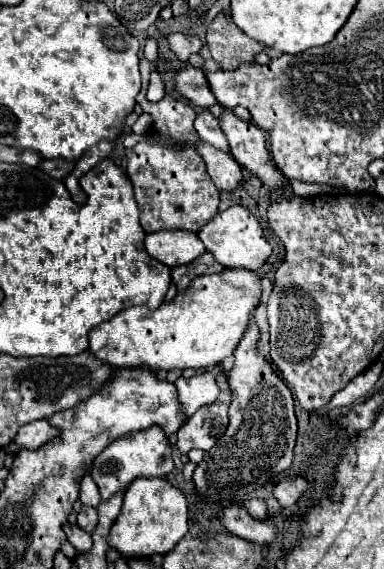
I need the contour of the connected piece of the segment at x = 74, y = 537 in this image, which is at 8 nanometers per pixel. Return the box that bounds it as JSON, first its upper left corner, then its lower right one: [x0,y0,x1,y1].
[63,524,91,552]

